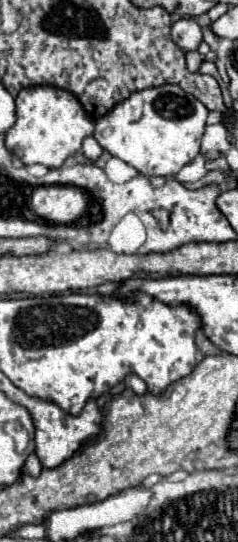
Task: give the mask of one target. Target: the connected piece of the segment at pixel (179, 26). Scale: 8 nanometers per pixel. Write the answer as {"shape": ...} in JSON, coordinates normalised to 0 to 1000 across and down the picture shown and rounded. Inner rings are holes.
{"shape":[[[756,33],[723,44],[723,74],[773,92],[832,92],[849,77],[849,55],[815,33]]]}

